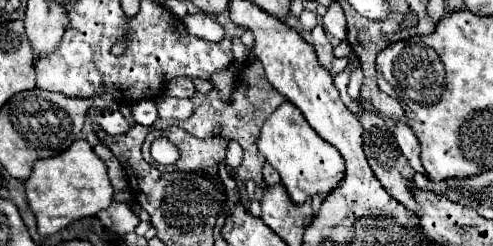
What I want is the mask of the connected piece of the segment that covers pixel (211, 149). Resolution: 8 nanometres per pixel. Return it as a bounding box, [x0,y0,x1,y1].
[142,127,228,174]

